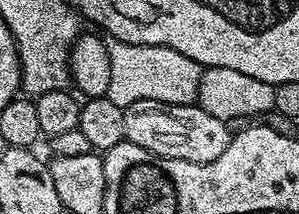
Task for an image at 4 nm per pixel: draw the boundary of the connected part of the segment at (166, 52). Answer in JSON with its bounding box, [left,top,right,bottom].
[106,41,204,108]

